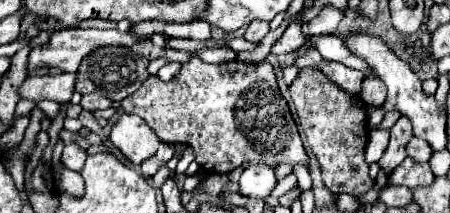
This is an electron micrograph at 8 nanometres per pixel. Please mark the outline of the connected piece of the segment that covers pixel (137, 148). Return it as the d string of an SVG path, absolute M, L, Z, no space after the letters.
M122 113L112 127L110 141L114 147L118 147L126 159L130 159L134 165L140 165L144 159L152 157L160 145L156 133L142 121L140 117Z

